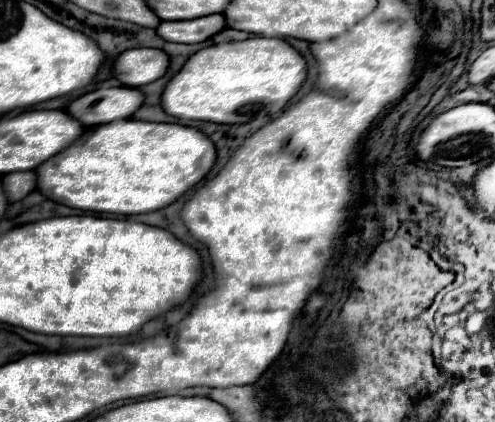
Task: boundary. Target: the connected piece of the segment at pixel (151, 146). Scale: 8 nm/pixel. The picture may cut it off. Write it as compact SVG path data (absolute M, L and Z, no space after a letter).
M122 119L122 123L86 129L66 151L42 163L34 173L38 175L38 191L56 203L94 213L138 215L174 203L206 177L214 161L214 143L194 127Z

